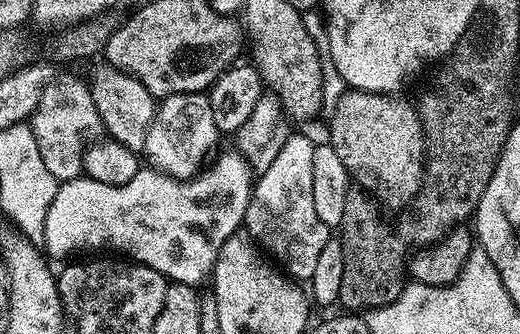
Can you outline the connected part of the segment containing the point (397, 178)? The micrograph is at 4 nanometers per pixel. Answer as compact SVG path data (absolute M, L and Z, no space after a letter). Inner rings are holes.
M346 90L332 105L333 117L329 120L329 136L328 143L333 145L335 154L339 154L339 158L343 158L343 166L354 177L357 176L369 188L378 188L381 192L386 192L389 196L406 196L412 198L421 191L421 178L425 174L425 131L421 129L421 120L417 117L417 109L412 103L408 104L405 100L397 100L396 95L386 94L384 92L359 92L356 90Z

